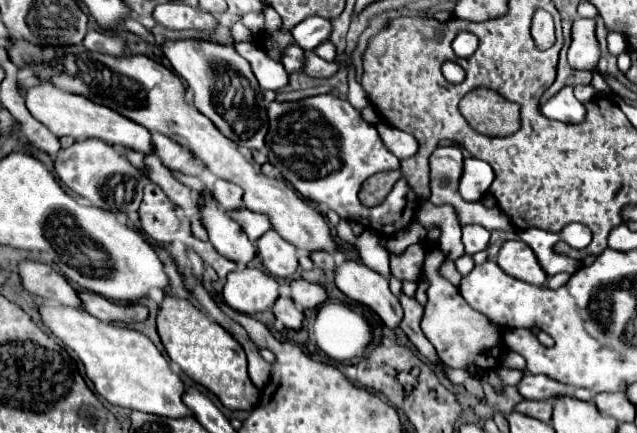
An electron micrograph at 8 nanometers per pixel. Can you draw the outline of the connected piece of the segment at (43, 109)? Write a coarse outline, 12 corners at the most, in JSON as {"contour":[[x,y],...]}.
{"contour":[[53,84],[27,90],[29,112],[57,136],[99,138],[145,156],[151,132]]}

